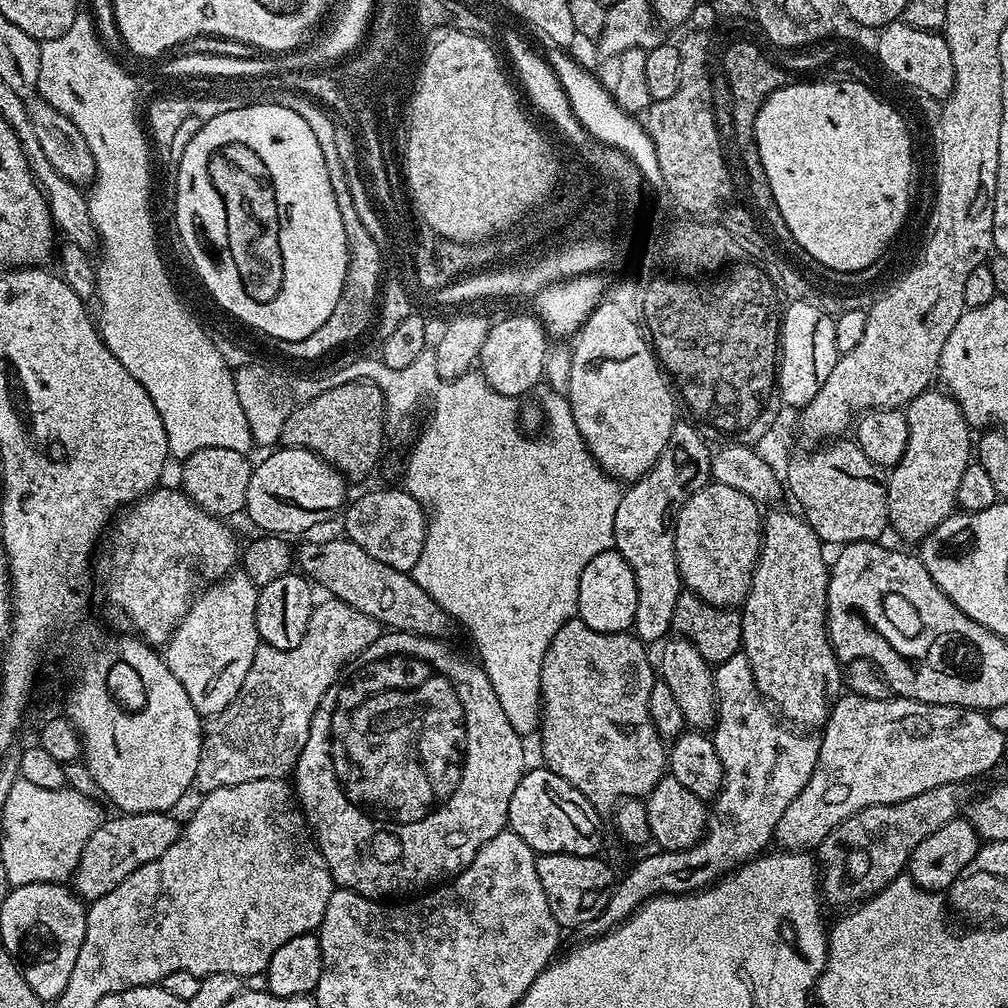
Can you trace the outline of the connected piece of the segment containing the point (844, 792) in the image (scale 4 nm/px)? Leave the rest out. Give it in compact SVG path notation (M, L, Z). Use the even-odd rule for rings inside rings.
M851 692L845 693L845 695L840 701L837 699L831 705L828 723L824 725L822 735L819 737L820 753L818 754L818 762L814 766L814 774L810 774L810 782L806 782L806 786L802 786L802 794L798 794L798 798L794 798L794 802L790 802L790 806L786 806L782 818L778 818L774 840L785 852L808 852L819 849L820 844L843 820L870 806L892 805L894 802L902 802L906 801L907 798L917 797L918 794L925 793L926 790L936 789L938 786L962 784L965 783L964 780L976 778L990 771L1001 760L1006 750L1006 738L1003 732L987 717L989 716L987 713L979 709L954 707L952 704L922 703L897 696L891 696L887 699L869 699Z

